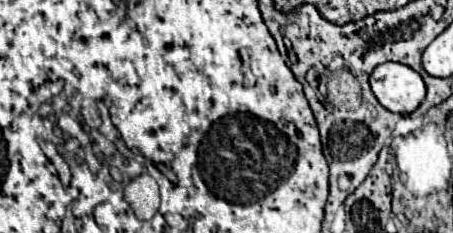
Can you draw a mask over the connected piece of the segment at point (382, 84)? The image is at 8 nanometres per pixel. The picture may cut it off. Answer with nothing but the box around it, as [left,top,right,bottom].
[369,63,425,115]

